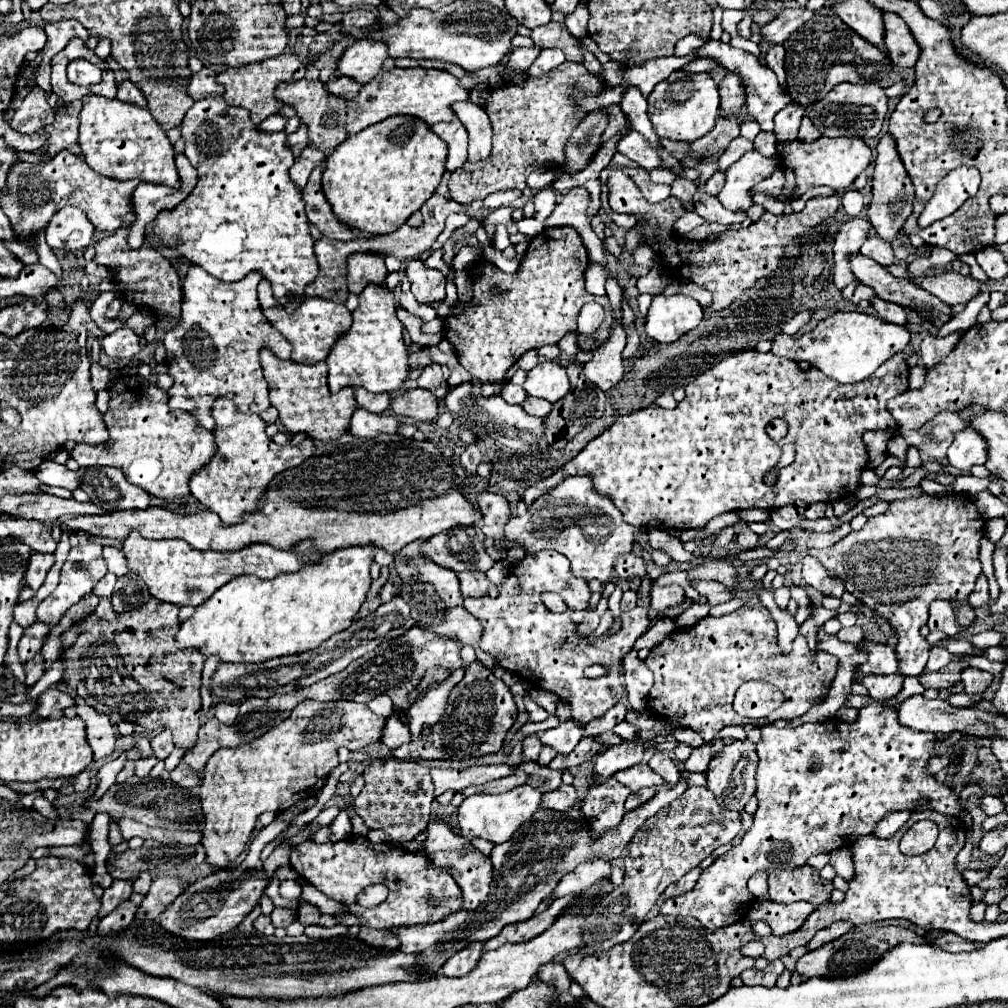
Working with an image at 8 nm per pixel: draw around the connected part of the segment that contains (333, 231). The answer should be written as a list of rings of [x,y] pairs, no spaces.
[[[322,167],[314,169],[314,173],[308,179],[306,189],[302,191],[304,203],[306,203],[306,215],[308,221],[314,223],[322,235],[330,239],[340,239],[340,241],[352,241],[358,237],[356,231],[344,227],[332,213],[330,203],[326,201],[322,193]]]

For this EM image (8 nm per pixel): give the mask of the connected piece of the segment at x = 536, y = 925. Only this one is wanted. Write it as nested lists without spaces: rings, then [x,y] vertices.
[[[576,895],[554,899],[554,903],[546,911],[542,911],[526,921],[520,921],[518,925],[506,925],[506,929],[502,929],[502,933],[498,937],[492,937],[484,943],[482,953],[490,951],[490,949],[498,949],[504,943],[524,943],[524,941],[530,941],[532,937],[544,933],[554,923],[554,917],[558,917],[558,913],[562,913],[562,909],[566,909],[566,905],[570,905],[570,901],[574,897]]]

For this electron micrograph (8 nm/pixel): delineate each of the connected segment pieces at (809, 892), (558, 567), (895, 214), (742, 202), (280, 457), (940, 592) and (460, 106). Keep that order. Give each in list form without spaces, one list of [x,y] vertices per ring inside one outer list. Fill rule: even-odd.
[[[810,865],[768,873],[768,897],[776,903],[808,901],[818,907],[830,899],[830,891],[832,883],[824,881]]]
[[[538,551],[526,555],[518,563],[516,573],[510,571],[504,577],[504,583],[498,587],[498,597],[464,597],[466,611],[470,611],[482,623],[482,649],[494,655],[504,669],[526,681],[542,685],[550,693],[556,693],[572,707],[572,719],[580,723],[602,717],[622,699],[624,685],[620,679],[620,659],[650,627],[648,611],[638,607],[638,617],[632,611],[622,613],[622,627],[618,633],[600,635],[596,637],[596,643],[590,643],[590,639],[582,635],[578,625],[570,619],[572,611],[588,607],[588,595],[588,583],[572,575],[570,561],[566,557],[562,557],[558,551]],[[542,593],[558,593],[568,609],[564,613],[552,613],[542,603]],[[594,663],[610,667],[608,673],[596,679],[586,677],[582,669]]]
[[[884,135],[878,143],[878,157],[874,165],[874,177],[872,177],[872,201],[868,207],[868,221],[876,229],[878,237],[886,243],[892,243],[904,225],[904,221],[910,217],[914,205],[914,187],[912,181],[898,157],[894,139],[890,135]]]
[[[758,149],[746,151],[732,167],[728,167],[726,185],[718,199],[730,211],[748,209],[752,205],[750,189],[762,179],[770,177],[776,169],[780,169],[778,157],[764,157]]]
[[[216,397],[212,417],[216,421],[216,427],[212,431],[216,441],[216,453],[208,465],[192,475],[190,493],[206,509],[214,511],[224,523],[238,523],[242,513],[256,509],[256,501],[266,489],[268,481],[276,473],[300,465],[306,457],[310,457],[314,453],[314,443],[312,439],[306,439],[302,445],[276,445],[266,435],[266,423],[260,419],[260,415],[240,413],[236,405],[226,397]]]
[[[924,493],[916,499],[892,501],[890,509],[882,515],[870,517],[864,529],[850,531],[832,547],[810,549],[809,554],[816,557],[830,573],[836,574],[843,583],[850,585],[846,591],[852,593],[860,603],[866,603],[878,615],[884,615],[884,609],[888,607],[886,621],[898,631],[896,653],[900,659],[900,673],[920,675],[928,661],[930,649],[920,635],[920,627],[928,621],[926,613],[932,601],[960,601],[958,617],[962,617],[962,621],[970,621],[970,625],[974,623],[976,613],[966,605],[966,599],[974,589],[976,577],[982,573],[978,559],[982,537],[984,517],[978,513],[970,497],[930,497]],[[900,587],[912,587],[912,597],[890,601],[896,603],[892,607],[884,605],[882,597],[886,597],[886,593],[894,593],[894,589]]]
[[[472,101],[466,103],[454,103],[452,105],[456,117],[462,121],[462,125],[468,131],[470,147],[468,147],[468,161],[484,161],[490,157],[492,151],[492,123],[488,119],[488,113],[484,107],[474,105]]]

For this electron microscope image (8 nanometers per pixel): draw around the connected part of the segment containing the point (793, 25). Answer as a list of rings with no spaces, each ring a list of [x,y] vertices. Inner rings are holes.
[[[796,7],[796,9],[780,9],[776,11],[776,19],[766,23],[760,29],[760,35],[764,41],[772,45],[782,45],[794,31],[798,31],[804,23],[808,23],[814,17],[814,11],[806,7]]]

